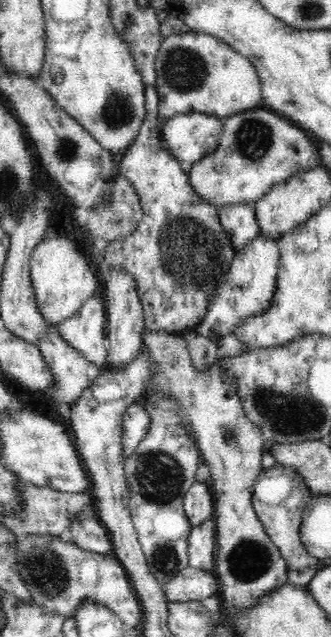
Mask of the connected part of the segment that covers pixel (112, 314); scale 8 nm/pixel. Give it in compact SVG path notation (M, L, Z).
M122 267L109 268L103 298L106 302L106 334L109 346L104 369L122 369L129 365L143 347L142 331L145 328L145 311L140 300L136 281Z

